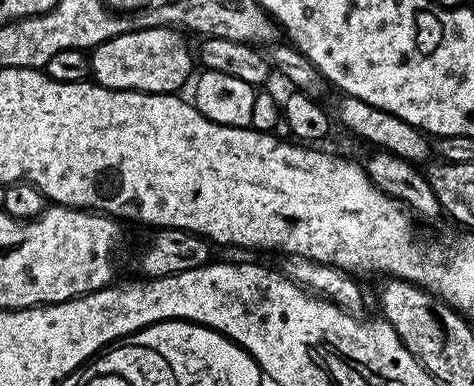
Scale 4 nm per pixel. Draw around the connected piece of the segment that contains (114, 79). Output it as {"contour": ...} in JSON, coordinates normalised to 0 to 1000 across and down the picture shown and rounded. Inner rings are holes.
{"contour":[[[314,70],[217,104],[194,127],[198,215],[247,231],[376,238],[407,176],[401,135],[386,124],[388,85],[371,70]]]}

